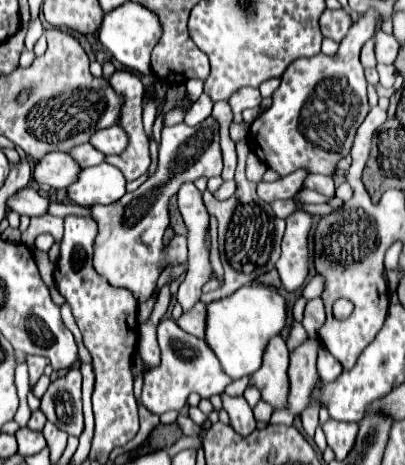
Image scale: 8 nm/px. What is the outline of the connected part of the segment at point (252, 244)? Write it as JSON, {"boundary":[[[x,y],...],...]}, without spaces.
{"boundary":[[[246,141],[236,143],[238,151],[238,167],[236,167],[236,193],[226,201],[216,201],[214,205],[206,205],[208,213],[218,219],[218,243],[220,243],[220,259],[224,265],[224,285],[218,291],[210,291],[202,295],[202,303],[212,303],[232,295],[236,289],[250,285],[260,275],[272,271],[276,261],[280,259],[280,243],[284,235],[284,219],[276,217],[272,207],[258,199],[256,185],[250,183],[244,175],[246,157],[250,147]]]}

